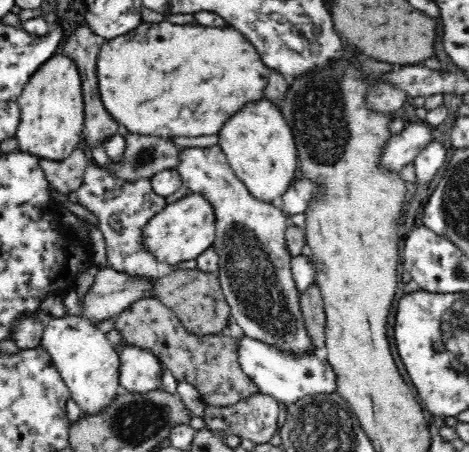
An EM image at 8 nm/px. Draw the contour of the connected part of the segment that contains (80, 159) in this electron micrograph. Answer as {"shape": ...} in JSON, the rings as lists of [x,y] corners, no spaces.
{"shape":[[[76,148],[70,156],[65,157],[65,160],[40,159],[39,166],[50,186],[58,192],[69,194],[80,188],[88,162],[83,149]]]}

